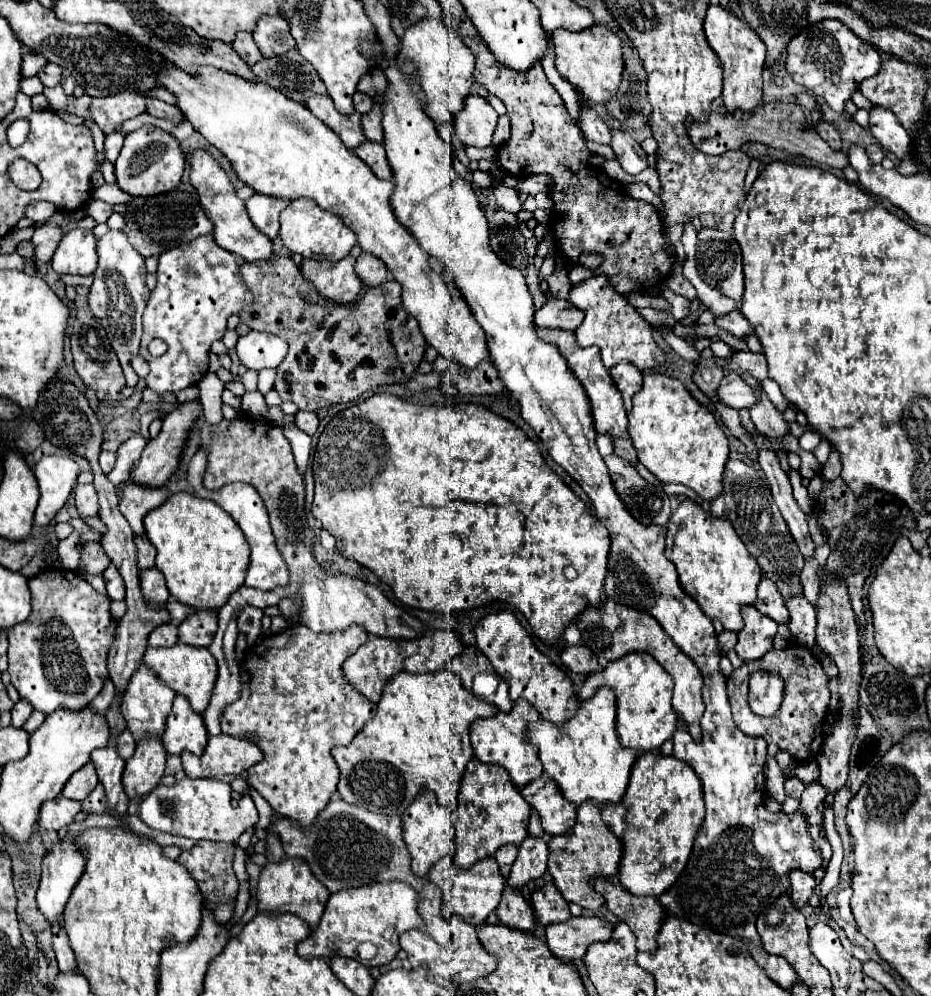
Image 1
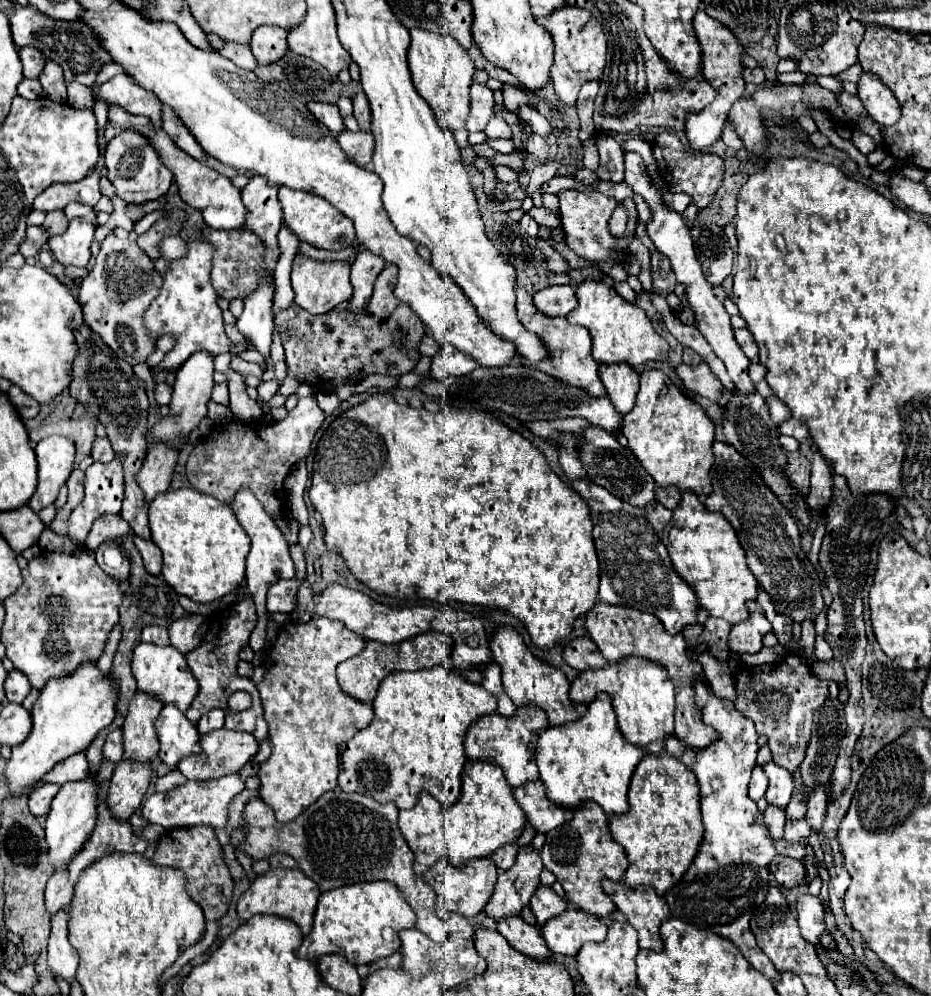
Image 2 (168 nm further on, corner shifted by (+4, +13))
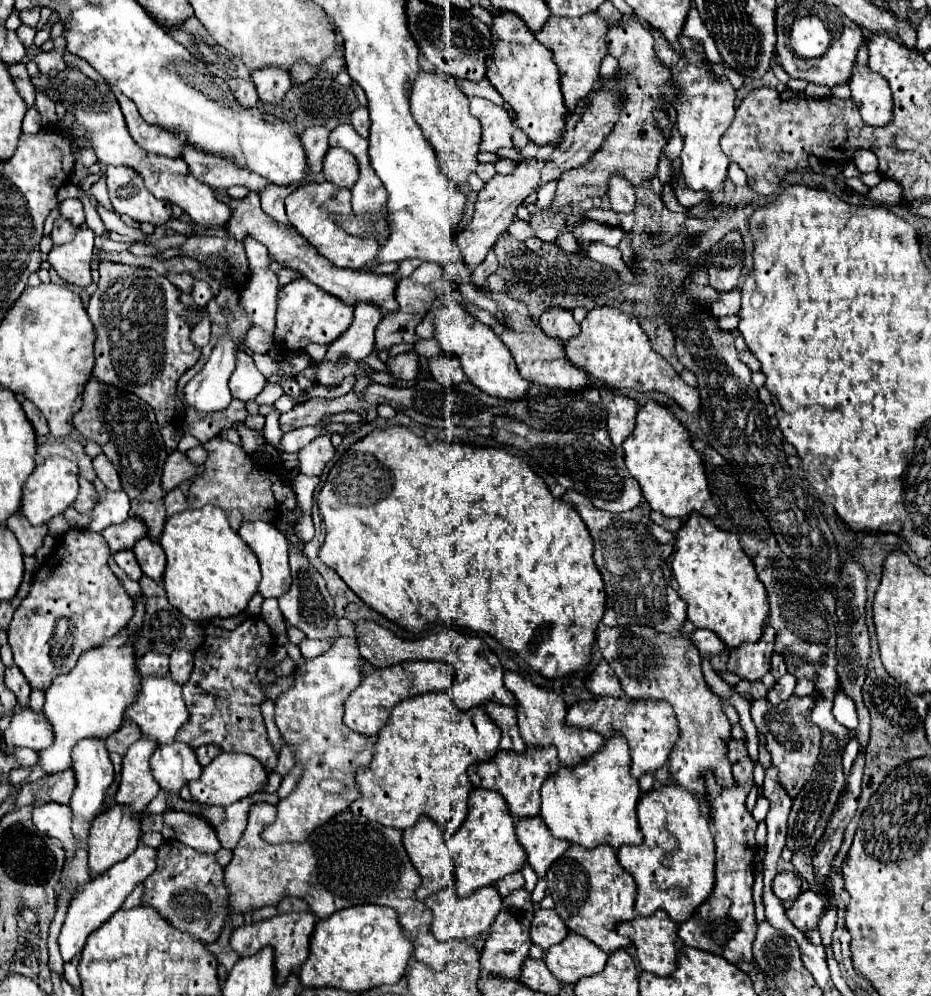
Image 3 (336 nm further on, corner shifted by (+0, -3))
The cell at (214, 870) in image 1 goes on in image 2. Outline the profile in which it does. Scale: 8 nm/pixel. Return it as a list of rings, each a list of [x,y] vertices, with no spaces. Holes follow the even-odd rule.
[[[194,826],[194,828],[176,828],[168,830],[156,848],[154,862],[162,866],[176,866],[186,872],[188,892],[194,894],[194,900],[202,906],[206,920],[220,920],[228,904],[232,900],[232,876],[222,858],[222,848],[218,844],[216,832],[210,826]]]

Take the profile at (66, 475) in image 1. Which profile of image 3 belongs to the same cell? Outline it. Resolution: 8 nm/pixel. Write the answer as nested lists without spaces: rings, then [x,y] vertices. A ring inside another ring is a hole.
[[[50,456],[42,464],[38,464],[30,474],[30,478],[26,480],[20,510],[24,512],[30,524],[40,526],[46,524],[50,518],[54,518],[56,514],[64,512],[68,506],[72,506],[76,496],[78,496],[78,466],[68,458]]]

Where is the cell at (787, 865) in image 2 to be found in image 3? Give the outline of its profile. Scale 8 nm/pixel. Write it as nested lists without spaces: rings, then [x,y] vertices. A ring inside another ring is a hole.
[[[780,872],[772,882],[772,890],[780,900],[794,900],[802,892],[802,878],[796,872]]]

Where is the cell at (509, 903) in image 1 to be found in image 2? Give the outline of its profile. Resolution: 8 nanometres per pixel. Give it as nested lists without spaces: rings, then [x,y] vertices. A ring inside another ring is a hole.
[[[510,916],[510,920],[496,920],[496,930],[510,940],[510,944],[526,952],[528,956],[536,960],[546,960],[550,956],[550,950],[546,948],[546,942],[542,940],[536,926],[522,920],[522,916]]]

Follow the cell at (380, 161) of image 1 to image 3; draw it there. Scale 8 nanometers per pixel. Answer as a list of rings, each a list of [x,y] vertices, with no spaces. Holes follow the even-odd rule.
[[[330,148],[322,162],[322,174],[328,182],[340,188],[352,188],[358,180],[358,162],[342,148]]]

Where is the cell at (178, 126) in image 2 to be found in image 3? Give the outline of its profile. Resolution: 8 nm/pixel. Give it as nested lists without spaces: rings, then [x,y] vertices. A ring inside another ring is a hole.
[[[184,148],[184,162],[188,164],[192,176],[200,182],[210,184],[212,188],[230,188],[234,184],[246,186],[250,192],[260,194],[270,180],[262,180],[262,176],[254,176],[254,172],[246,172],[246,168],[238,168],[238,164],[230,164],[230,160],[222,160],[222,156],[206,156],[206,152],[198,152],[198,148]]]

